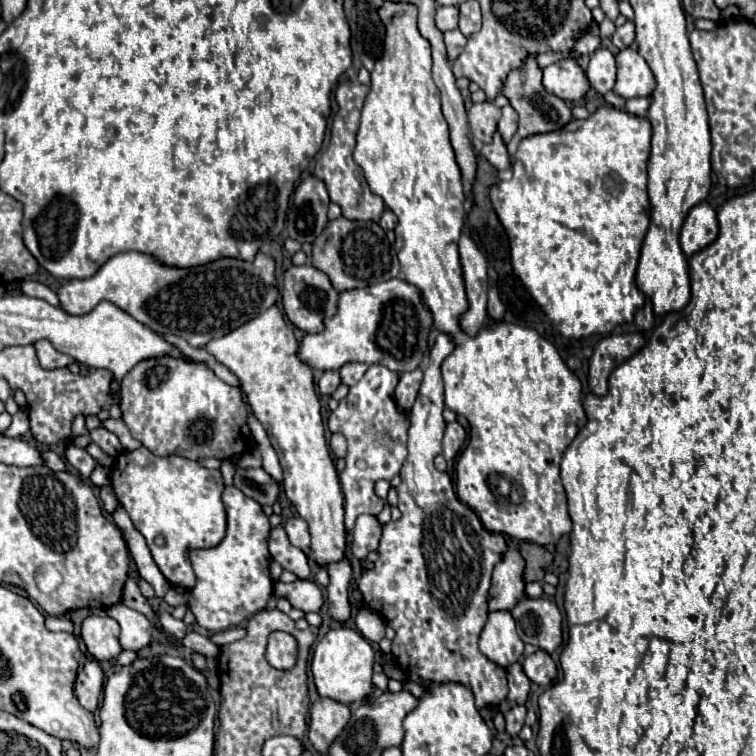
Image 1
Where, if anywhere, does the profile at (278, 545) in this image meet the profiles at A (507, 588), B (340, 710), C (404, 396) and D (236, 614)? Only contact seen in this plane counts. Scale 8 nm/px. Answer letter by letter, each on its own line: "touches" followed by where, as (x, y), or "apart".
A: apart
B: apart
C: apart
D: touches (267, 544)

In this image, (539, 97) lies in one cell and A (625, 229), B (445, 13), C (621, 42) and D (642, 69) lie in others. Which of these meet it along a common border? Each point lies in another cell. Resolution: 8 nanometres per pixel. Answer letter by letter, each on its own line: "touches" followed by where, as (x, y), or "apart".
A: touches (540, 133)
B: apart
C: apart
D: apart

